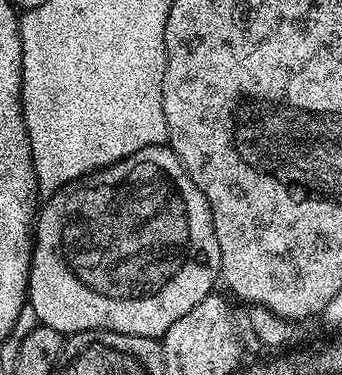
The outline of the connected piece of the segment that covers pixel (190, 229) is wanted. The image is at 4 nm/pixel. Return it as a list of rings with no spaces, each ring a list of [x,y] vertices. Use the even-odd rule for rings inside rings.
[[[151,144],[149,148],[138,150],[126,158],[109,164],[73,183],[71,186],[47,197],[48,205],[39,209],[34,225],[34,243],[32,245],[32,265],[28,275],[28,298],[30,312],[37,316],[39,323],[45,328],[53,328],[65,334],[78,332],[117,332],[131,336],[163,337],[164,333],[182,318],[182,314],[190,314],[202,298],[213,295],[215,284],[220,275],[220,251],[218,238],[214,234],[212,211],[198,186],[188,176],[188,171],[177,158],[171,147]]]

